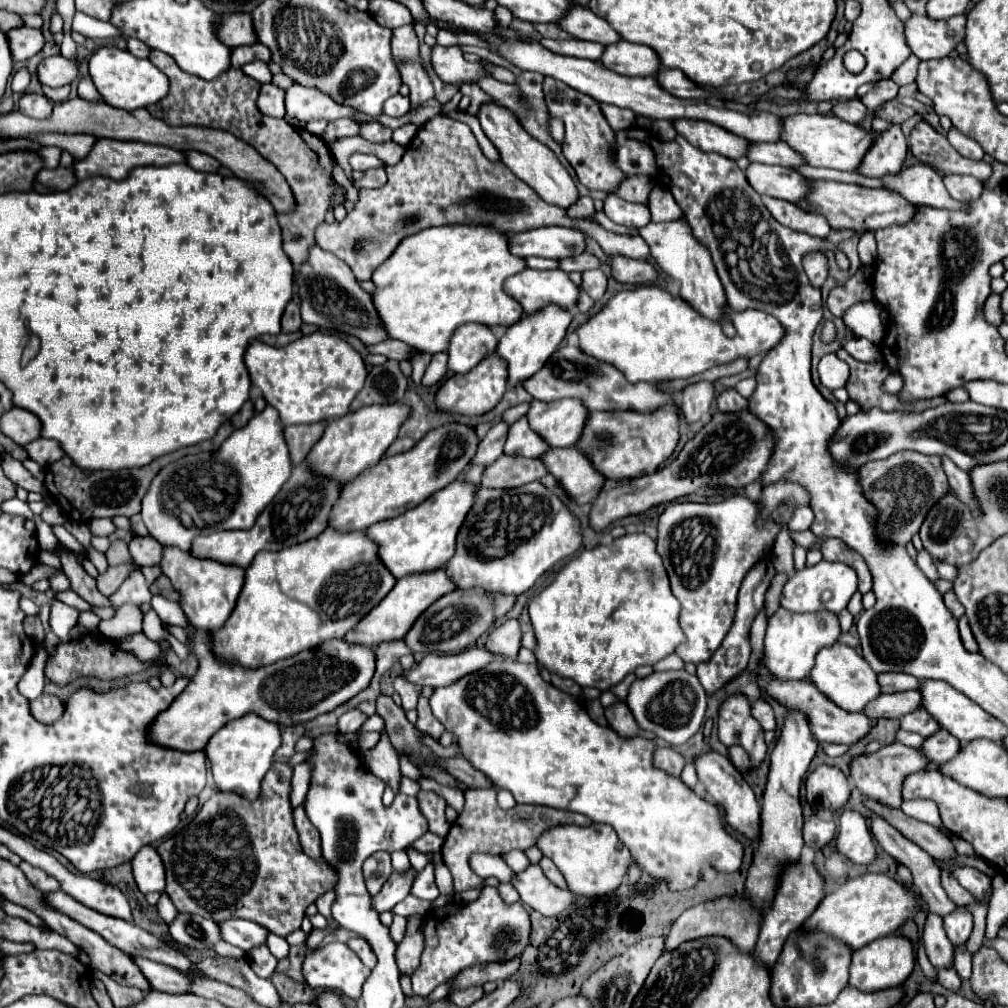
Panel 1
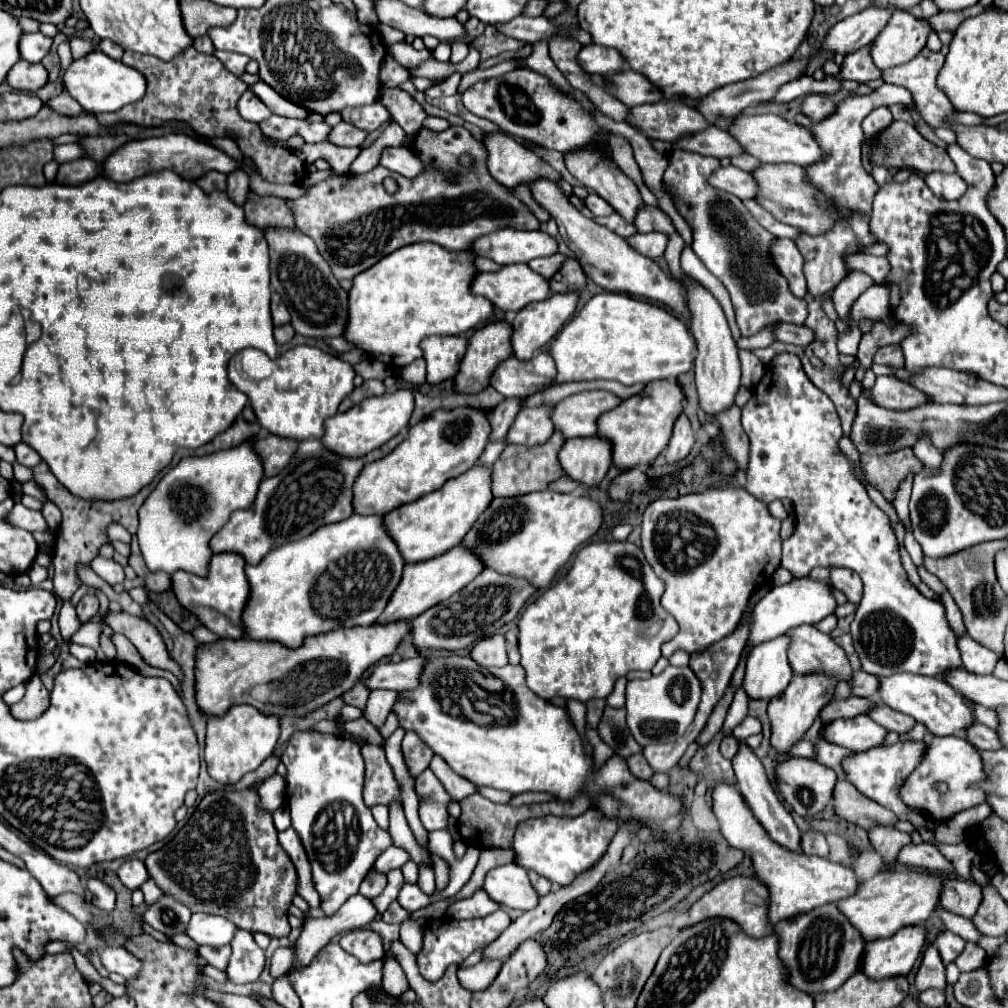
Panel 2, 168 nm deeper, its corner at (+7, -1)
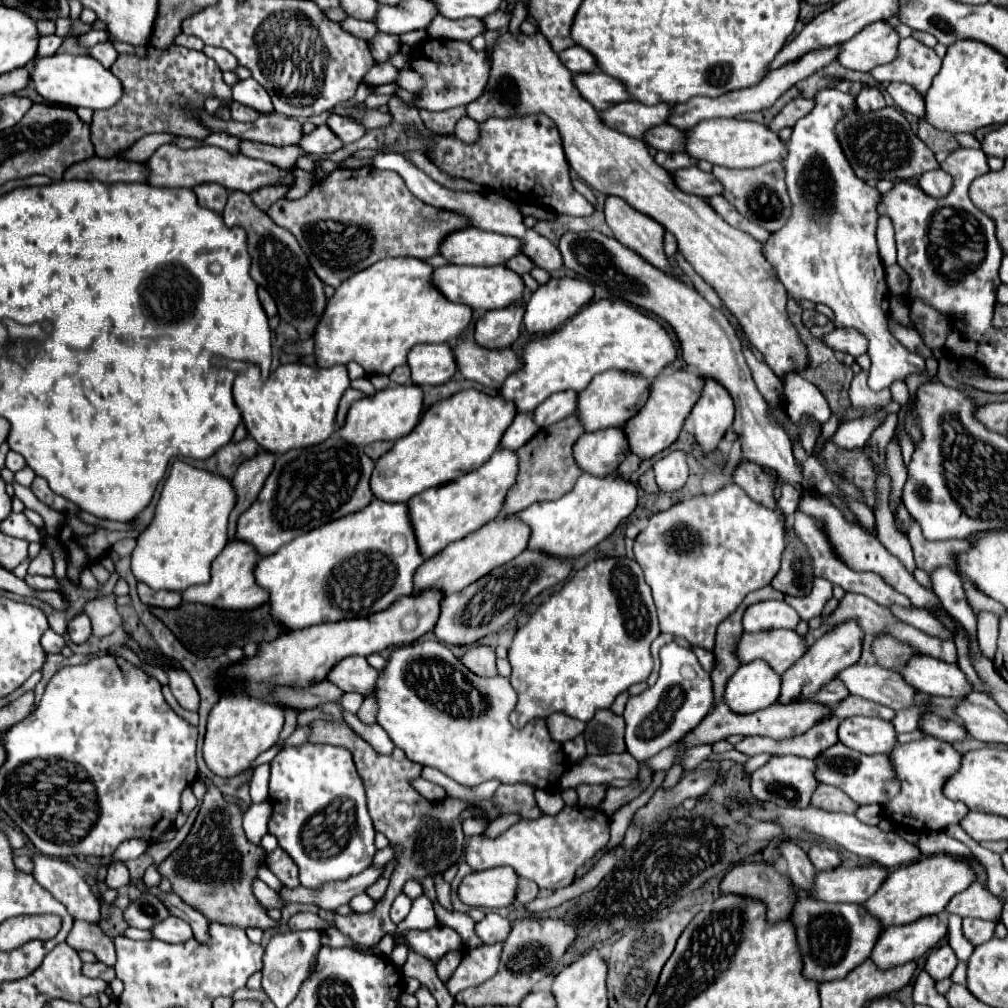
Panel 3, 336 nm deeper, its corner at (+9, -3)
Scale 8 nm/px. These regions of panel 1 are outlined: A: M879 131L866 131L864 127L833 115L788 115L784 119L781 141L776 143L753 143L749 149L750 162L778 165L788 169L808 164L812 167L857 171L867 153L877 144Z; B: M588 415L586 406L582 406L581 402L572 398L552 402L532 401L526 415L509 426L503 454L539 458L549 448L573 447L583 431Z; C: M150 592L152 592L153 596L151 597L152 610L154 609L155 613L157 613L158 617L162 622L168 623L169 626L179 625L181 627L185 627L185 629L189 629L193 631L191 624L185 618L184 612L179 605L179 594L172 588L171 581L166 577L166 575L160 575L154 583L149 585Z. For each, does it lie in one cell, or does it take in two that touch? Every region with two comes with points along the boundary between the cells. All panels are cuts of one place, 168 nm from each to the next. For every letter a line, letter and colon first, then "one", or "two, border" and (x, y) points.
A: two, border (781, 141), (788, 143), (794, 148), (807, 163)
B: two, border (525, 416), (530, 428), (549, 447)
C: two, border (153, 595), (159, 594), (169, 600), (178, 602)

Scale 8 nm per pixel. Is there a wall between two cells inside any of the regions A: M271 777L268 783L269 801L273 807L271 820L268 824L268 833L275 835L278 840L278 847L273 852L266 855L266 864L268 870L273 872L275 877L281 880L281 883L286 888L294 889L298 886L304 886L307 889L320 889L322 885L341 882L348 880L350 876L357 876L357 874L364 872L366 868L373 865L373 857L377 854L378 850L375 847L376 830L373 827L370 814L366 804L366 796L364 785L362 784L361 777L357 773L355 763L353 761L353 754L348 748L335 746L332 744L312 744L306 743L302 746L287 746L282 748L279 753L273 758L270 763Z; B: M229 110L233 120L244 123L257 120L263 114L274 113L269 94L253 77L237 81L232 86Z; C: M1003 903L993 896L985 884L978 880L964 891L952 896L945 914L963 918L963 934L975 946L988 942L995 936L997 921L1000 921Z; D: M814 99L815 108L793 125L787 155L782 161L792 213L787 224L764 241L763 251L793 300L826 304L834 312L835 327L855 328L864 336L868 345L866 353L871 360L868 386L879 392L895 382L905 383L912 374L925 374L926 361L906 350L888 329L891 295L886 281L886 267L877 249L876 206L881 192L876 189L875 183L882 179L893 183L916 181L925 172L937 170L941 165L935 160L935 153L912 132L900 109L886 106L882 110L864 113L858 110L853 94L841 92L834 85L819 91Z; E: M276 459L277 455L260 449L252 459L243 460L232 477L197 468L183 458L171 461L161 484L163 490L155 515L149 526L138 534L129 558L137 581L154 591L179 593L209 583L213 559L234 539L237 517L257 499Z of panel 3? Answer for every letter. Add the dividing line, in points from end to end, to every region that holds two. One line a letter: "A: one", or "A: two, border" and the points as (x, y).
A: two, border (278, 847), (288, 854), (297, 867), (297, 878), (300, 885)
B: two, border (232, 101), (236, 100), (240, 103), (245, 103), (261, 114)
C: two, border (963, 919), (965, 917), (975, 917), (996, 921)
D: two, border (857, 110), (848, 112), (835, 125), (835, 130), (852, 169), (866, 182), (874, 184)
E: two, border (232, 477), (236, 499), (227, 520), (227, 537), (231, 541)

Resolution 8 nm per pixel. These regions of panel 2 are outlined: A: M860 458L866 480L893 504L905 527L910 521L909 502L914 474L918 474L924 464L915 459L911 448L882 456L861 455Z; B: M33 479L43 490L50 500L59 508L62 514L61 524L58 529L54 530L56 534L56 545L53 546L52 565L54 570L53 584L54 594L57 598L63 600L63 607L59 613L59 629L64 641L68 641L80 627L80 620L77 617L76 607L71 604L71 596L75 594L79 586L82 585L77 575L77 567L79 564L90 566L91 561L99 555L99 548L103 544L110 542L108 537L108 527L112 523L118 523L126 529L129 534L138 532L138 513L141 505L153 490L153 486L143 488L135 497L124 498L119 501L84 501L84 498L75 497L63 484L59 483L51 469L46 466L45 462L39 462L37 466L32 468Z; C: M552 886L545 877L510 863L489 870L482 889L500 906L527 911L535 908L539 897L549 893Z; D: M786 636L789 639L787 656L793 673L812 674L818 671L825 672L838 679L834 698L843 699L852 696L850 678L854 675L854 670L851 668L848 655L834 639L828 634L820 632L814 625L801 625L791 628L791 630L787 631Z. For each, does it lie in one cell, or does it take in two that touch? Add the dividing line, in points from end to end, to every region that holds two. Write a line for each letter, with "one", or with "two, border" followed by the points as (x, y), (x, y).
A: two, border (913, 475), (909, 473), (896, 486), (892, 502)
B: one
C: two, border (528, 871), (527, 877), (534, 891), (540, 896)
D: one

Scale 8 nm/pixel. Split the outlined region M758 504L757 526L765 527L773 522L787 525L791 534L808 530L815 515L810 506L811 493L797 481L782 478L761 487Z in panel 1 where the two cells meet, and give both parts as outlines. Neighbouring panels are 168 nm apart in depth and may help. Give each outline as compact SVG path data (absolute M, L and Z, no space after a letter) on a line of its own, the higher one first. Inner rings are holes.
M782 478L761 487L758 504L757 526L765 527L773 522L778 526L787 525L791 521L796 508L810 506L811 493L797 481Z
M809 506L796 508L791 521L788 523L787 529L791 534L802 530L808 530L811 527L811 523L814 523L814 519L814 512Z

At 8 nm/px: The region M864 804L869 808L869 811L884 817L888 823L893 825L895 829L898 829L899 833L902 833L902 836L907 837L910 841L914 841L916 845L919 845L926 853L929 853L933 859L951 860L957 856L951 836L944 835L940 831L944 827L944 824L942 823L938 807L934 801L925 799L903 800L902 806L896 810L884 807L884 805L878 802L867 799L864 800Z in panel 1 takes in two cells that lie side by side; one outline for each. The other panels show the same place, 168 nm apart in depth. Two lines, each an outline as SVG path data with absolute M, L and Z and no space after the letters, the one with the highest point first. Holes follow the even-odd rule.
M864 800L869 811L886 819L888 823L898 829L902 836L914 841L921 849L929 853L935 860L951 860L956 857L956 849L952 844L951 836L944 835L939 828L930 822L922 822L905 815L902 809L890 809L871 800Z
M925 799L903 800L900 809L902 809L908 817L922 822L930 822L939 829L944 827L938 807L934 801Z

